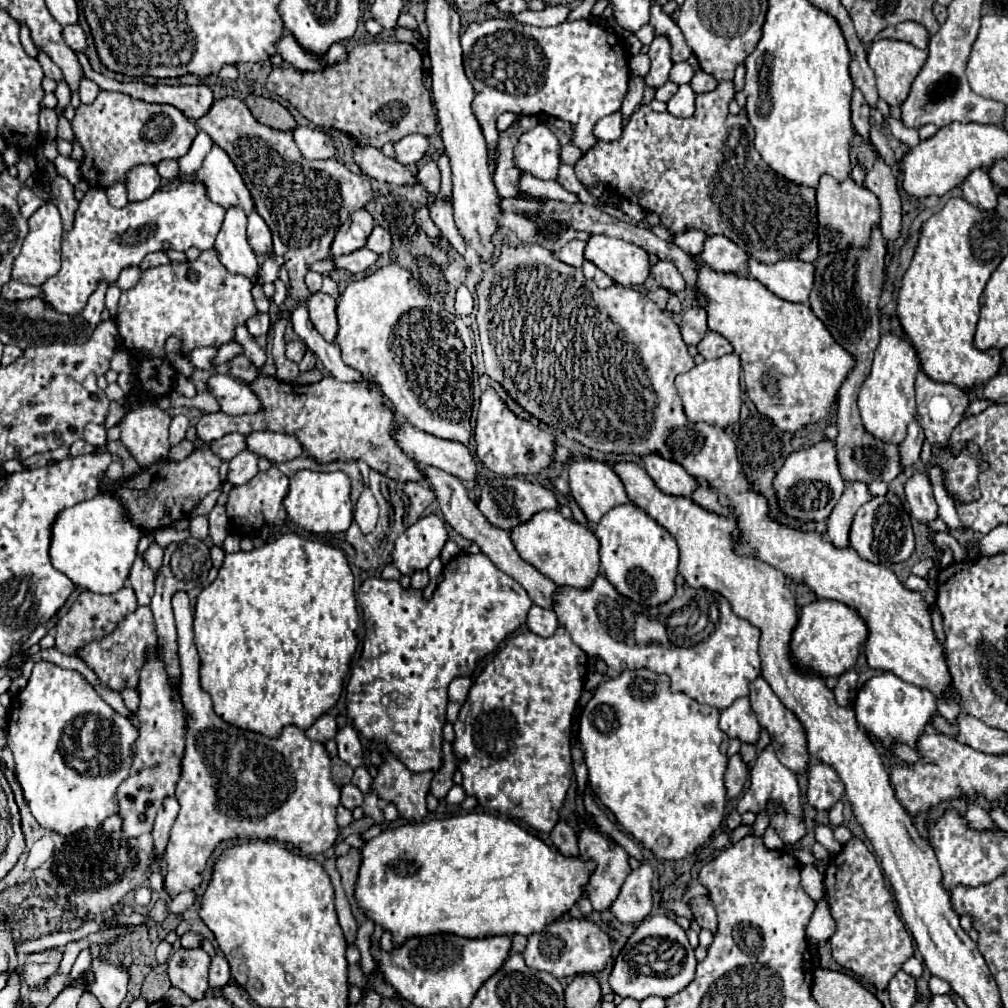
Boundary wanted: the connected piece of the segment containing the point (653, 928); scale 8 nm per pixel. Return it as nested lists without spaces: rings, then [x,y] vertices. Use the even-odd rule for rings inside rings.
[[[647,916],[615,958],[609,984],[621,998],[633,998],[637,1002],[645,1000],[647,996],[669,998],[691,984],[695,976],[695,964],[695,954],[685,936],[685,930],[669,916]],[[675,960],[679,964],[679,972],[675,976],[667,976],[665,972],[675,964]]]

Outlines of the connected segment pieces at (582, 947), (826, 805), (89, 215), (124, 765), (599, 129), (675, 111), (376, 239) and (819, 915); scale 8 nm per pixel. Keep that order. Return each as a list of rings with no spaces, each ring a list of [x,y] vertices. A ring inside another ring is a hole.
[[[559,918],[551,922],[543,932],[531,934],[523,950],[523,958],[529,968],[543,970],[555,978],[567,978],[577,974],[597,974],[605,970],[611,958],[611,938],[589,918]]]
[[[827,764],[809,766],[809,786],[807,798],[815,810],[831,810],[837,800],[841,800],[845,788],[839,774]]]
[[[199,180],[181,182],[169,192],[155,192],[151,198],[131,202],[121,210],[107,202],[103,188],[91,188],[79,202],[73,230],[63,234],[63,266],[57,276],[41,286],[43,300],[57,312],[79,314],[97,282],[105,280],[113,284],[123,268],[139,266],[149,252],[187,252],[191,246],[197,246],[199,250],[213,248],[223,218],[225,208],[209,200],[205,184]]]
[[[37,662],[27,686],[15,696],[9,708],[7,746],[15,756],[15,774],[35,820],[51,832],[69,836],[85,828],[97,828],[119,810],[117,788],[129,776],[131,746],[137,740],[137,726],[117,714],[77,670],[65,670],[53,662]]]
[[[621,110],[605,116],[603,120],[597,122],[595,126],[595,138],[601,140],[617,140],[621,136],[621,126],[623,126],[623,118],[621,118]]]
[[[689,84],[679,86],[677,94],[673,94],[673,98],[667,102],[667,112],[671,112],[673,116],[693,116],[695,112],[695,92],[691,90]]]
[[[375,226],[375,230],[371,232],[371,236],[367,240],[367,248],[377,252],[377,254],[389,252],[389,248],[391,248],[391,234],[389,234],[389,230],[385,230],[381,226]]]
[[[823,898],[815,912],[813,912],[813,918],[809,922],[809,928],[807,928],[807,936],[811,938],[813,944],[825,944],[835,932],[835,924],[833,924],[833,918],[831,918],[831,912],[829,912],[829,906],[827,906],[827,900]]]

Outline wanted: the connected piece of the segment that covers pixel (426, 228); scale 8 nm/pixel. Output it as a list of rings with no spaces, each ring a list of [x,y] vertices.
[[[419,206],[419,208],[415,210],[413,218],[415,218],[417,228],[419,228],[421,232],[425,232],[427,236],[431,236],[431,238],[441,236],[441,230],[439,230],[437,224],[431,220],[431,216],[429,216],[429,208],[427,208],[427,206]]]

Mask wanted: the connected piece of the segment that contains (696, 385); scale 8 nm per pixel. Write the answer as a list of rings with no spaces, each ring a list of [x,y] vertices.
[[[727,354],[715,360],[705,360],[685,374],[679,374],[675,384],[683,400],[683,410],[691,422],[707,422],[711,426],[727,428],[739,420],[741,408],[741,362],[737,354]]]

